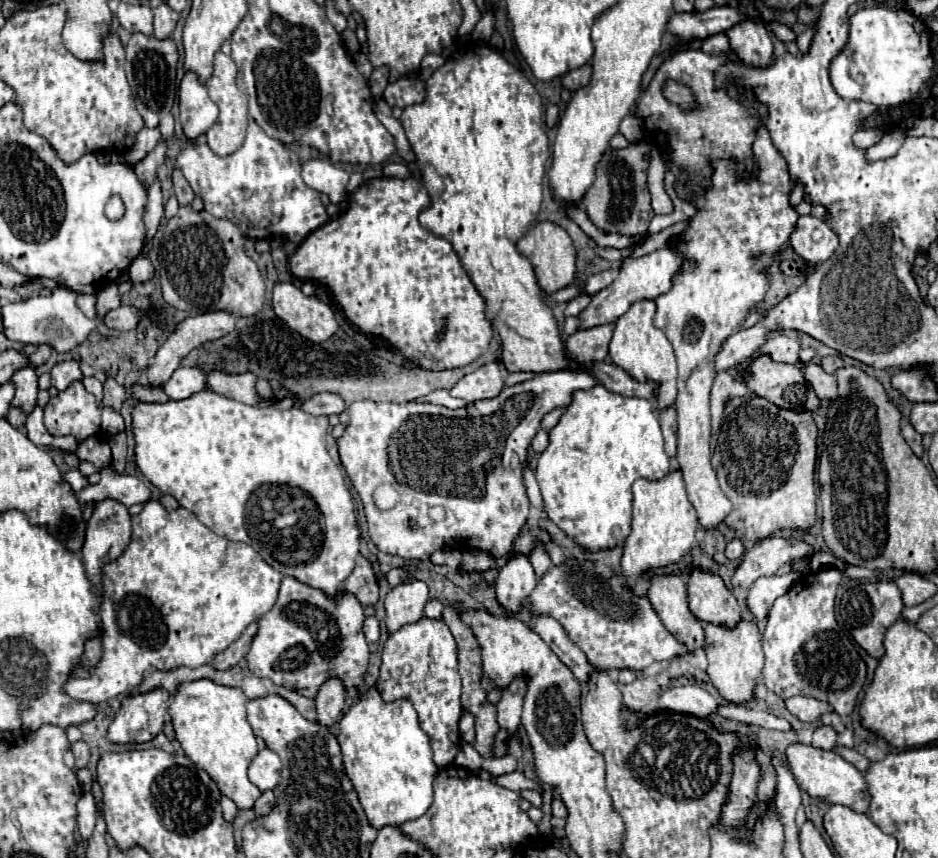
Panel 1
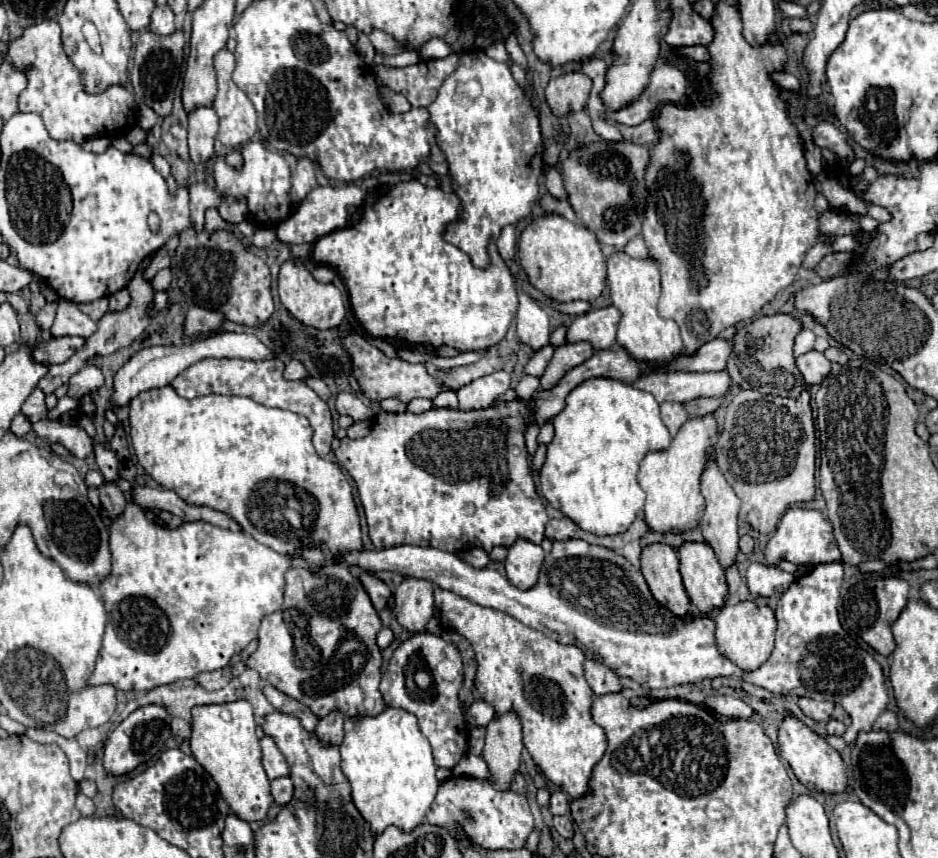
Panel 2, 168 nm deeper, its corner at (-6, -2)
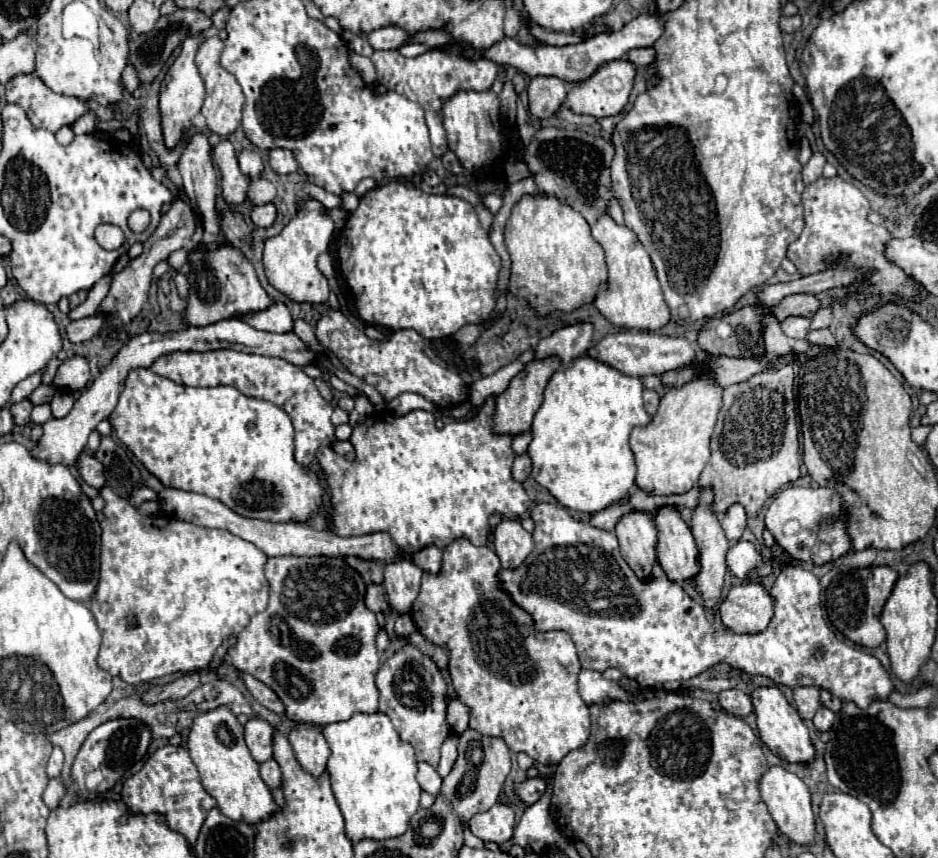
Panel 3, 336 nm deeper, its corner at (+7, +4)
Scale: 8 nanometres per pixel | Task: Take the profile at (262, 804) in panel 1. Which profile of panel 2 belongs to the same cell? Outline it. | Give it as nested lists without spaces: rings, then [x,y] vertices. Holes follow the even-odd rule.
[[[289,776],[285,778],[277,778],[271,782],[271,796],[275,800],[275,804],[279,806],[285,806],[287,802],[291,802],[291,796],[293,796],[293,782]]]

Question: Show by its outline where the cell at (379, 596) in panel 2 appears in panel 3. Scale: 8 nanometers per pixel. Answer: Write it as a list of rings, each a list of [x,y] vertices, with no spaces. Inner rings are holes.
[[[370,584],[370,586],[368,586],[366,606],[368,606],[372,612],[380,612],[380,610],[386,610],[386,608],[388,608],[386,592],[384,592],[384,588],[382,588],[380,584]]]

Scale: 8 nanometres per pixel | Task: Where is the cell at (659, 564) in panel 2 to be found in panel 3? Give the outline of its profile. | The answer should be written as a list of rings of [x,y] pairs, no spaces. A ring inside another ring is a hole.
[[[632,510],[616,524],[620,552],[638,578],[648,578],[656,562],[656,526],[648,512]]]

